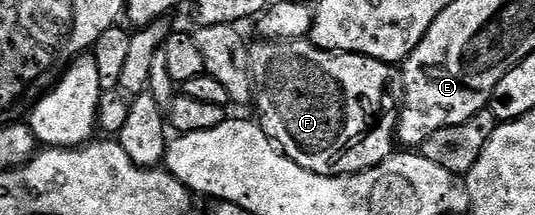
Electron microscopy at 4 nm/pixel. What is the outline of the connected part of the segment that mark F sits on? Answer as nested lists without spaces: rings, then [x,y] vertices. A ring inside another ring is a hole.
[[[308,39],[303,41],[261,41],[257,43],[257,46],[254,44],[249,51],[249,70],[253,80],[255,110],[257,109],[258,117],[256,117],[256,120],[259,122],[261,130],[272,139],[274,145],[295,163],[299,163],[299,167],[328,177],[346,177],[349,173],[361,173],[365,169],[383,163],[395,152],[397,118],[403,104],[403,86],[401,73],[393,69],[396,68],[390,62],[376,61],[358,53],[329,53],[325,49],[315,47],[312,41]]]

